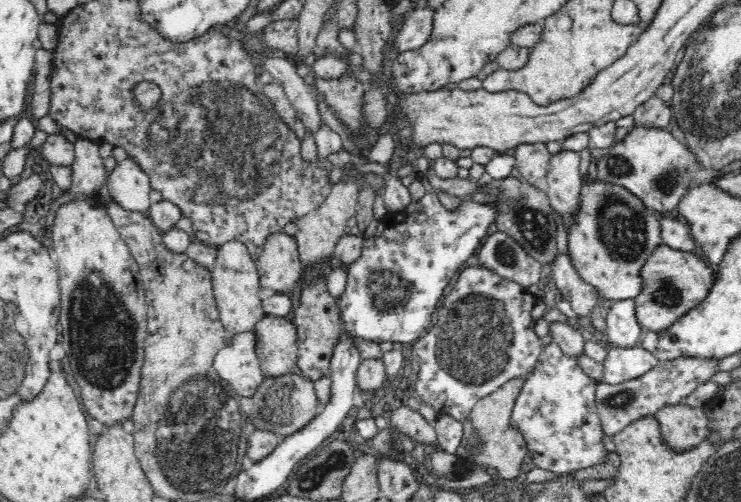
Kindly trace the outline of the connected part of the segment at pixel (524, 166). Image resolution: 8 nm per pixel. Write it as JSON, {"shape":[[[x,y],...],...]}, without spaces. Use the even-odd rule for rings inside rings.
{"shape":[[[542,142],[524,143],[514,147],[515,166],[528,184],[534,184],[548,172],[551,154]]]}

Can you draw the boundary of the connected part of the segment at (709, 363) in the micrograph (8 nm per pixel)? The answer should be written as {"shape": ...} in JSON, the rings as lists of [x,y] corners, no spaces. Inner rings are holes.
{"shape":[[[680,357],[660,361],[642,376],[620,384],[597,383],[596,401],[602,431],[614,436],[640,418],[655,416],[664,406],[674,406],[687,398],[698,386],[706,384],[718,372],[718,361],[713,358]]]}

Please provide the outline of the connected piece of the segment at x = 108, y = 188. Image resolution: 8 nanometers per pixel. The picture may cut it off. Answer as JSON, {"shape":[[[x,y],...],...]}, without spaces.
{"shape":[[[128,155],[117,163],[107,174],[104,186],[106,199],[118,201],[124,209],[130,211],[148,212],[150,192],[152,192],[150,177],[134,157]]]}

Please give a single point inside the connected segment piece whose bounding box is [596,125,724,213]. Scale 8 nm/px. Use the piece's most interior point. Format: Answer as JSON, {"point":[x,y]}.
{"point":[653,164]}

